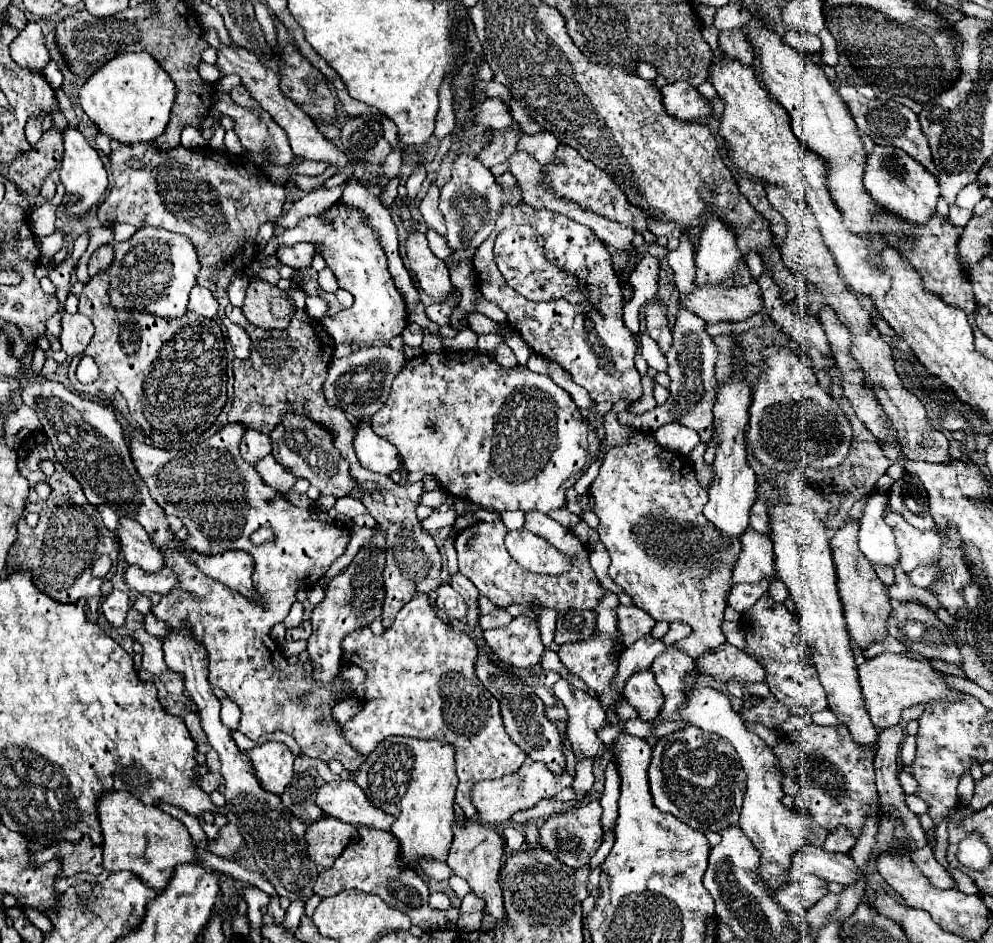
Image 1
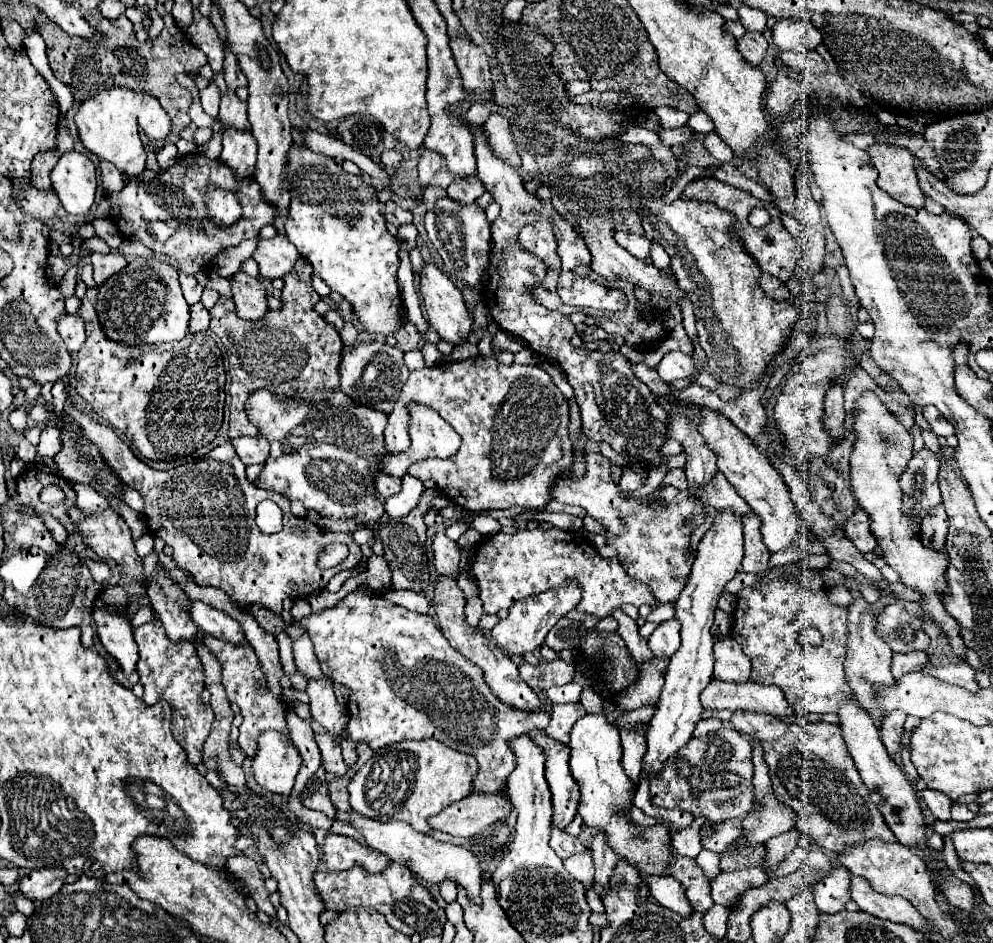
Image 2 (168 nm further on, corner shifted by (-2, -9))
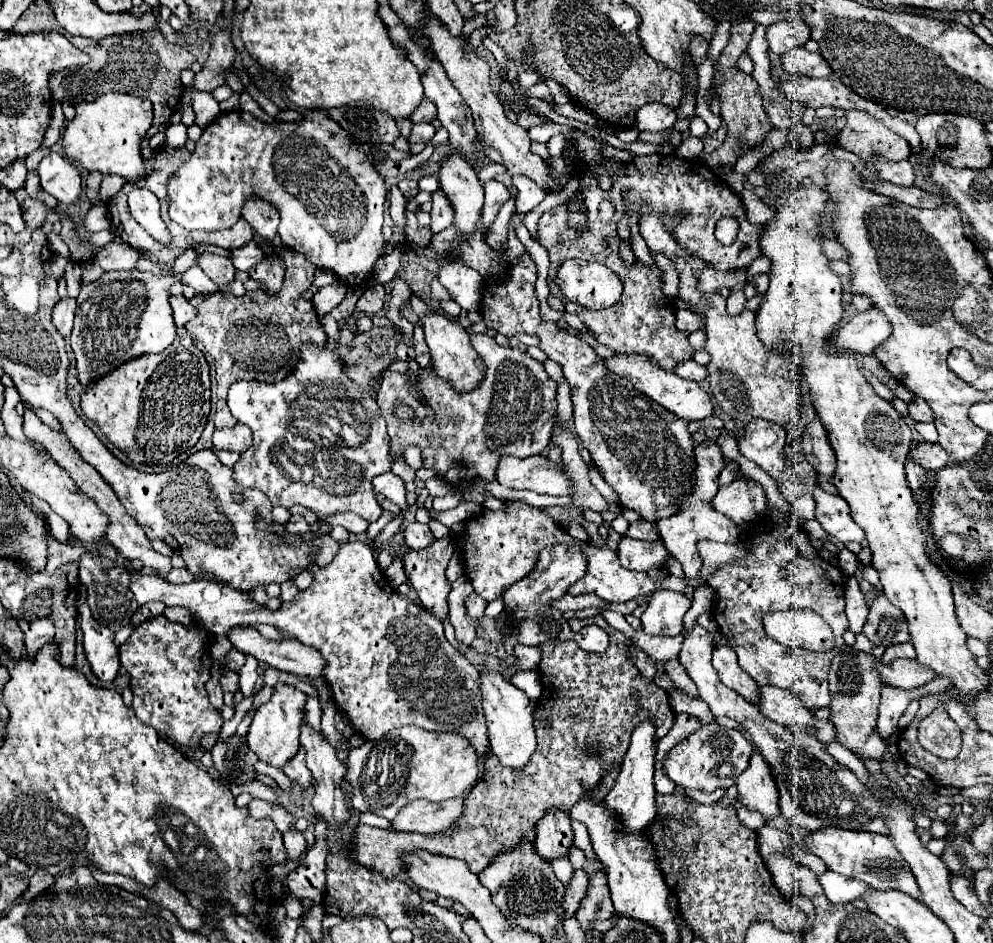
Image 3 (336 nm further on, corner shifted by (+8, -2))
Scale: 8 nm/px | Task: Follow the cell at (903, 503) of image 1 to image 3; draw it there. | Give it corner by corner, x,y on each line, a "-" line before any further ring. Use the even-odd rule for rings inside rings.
922,442
916,450
914,450
914,460
928,470
936,470
946,466
948,462
954,460
954,456
950,452
942,452
938,442

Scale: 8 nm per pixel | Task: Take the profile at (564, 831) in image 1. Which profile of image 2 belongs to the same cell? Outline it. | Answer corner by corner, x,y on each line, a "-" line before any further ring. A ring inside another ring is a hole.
584,849
582,853
564,859
564,867
568,869
568,873
576,881
584,883
586,889
592,885
592,881
594,881
594,859
592,859
592,851
590,849

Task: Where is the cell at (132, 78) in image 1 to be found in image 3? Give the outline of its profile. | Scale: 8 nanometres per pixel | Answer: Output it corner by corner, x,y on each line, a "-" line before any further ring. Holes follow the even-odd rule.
108,92
94,102
82,102
76,106
76,116
66,124
62,134
64,154
78,162
86,172
100,172
102,176
116,174
128,182
136,182
144,172
144,158
140,142
152,126
152,102
130,94

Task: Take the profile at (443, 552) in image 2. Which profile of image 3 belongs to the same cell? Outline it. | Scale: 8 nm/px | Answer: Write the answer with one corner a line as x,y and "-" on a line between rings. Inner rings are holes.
412,522
412,524
408,524
408,526
404,528
402,534
404,534
404,542
406,542
410,548
426,548
426,546
430,546
430,542
434,542
428,524

